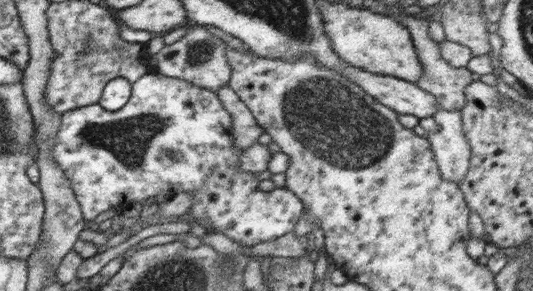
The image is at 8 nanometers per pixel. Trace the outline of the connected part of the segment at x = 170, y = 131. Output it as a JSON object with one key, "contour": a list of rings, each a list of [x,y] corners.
{"contour":[[[153,71],[131,83],[130,101],[120,110],[110,111],[96,103],[63,113],[52,155],[71,179],[84,219],[88,221],[94,221],[100,213],[112,208],[126,210],[133,203],[142,204],[148,197],[165,194],[168,198],[180,191],[191,191],[192,205],[184,218],[198,221],[208,231],[211,228],[250,247],[294,230],[303,215],[303,202],[285,188],[272,193],[260,190],[256,174],[239,168],[242,151],[235,148],[230,126],[230,116],[215,92]]]}

